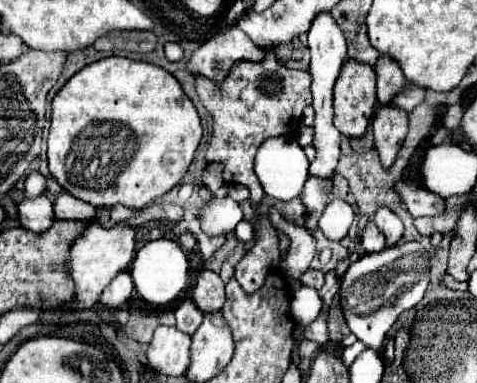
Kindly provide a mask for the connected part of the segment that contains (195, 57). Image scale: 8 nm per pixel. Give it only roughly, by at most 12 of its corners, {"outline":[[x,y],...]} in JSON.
{"outline":[[226,30],[184,64],[216,86],[232,64],[262,62],[264,48]]}

